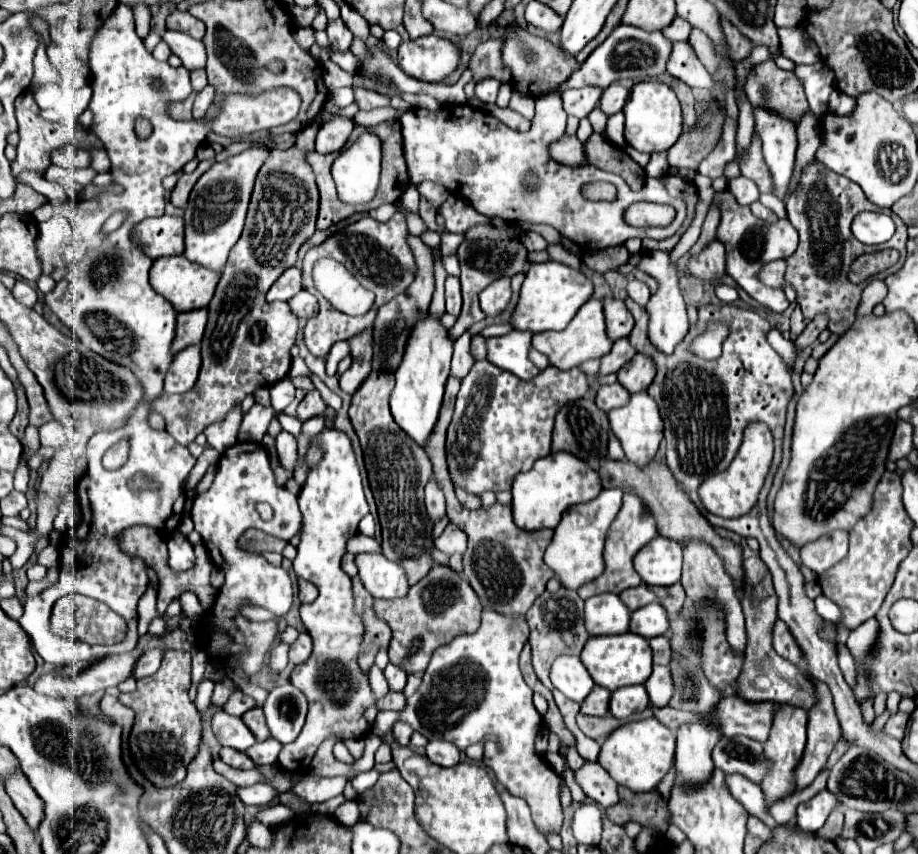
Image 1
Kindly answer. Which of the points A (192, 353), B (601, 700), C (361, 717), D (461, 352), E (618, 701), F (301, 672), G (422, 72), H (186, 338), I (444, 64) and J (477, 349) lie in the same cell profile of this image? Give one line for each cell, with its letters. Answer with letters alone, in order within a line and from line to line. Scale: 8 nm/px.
A
B
C F
D
E
G I
H
J

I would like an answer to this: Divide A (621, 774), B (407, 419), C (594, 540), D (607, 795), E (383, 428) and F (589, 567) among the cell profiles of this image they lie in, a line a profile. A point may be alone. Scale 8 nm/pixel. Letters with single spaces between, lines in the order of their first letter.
A
B
C F
D
E

